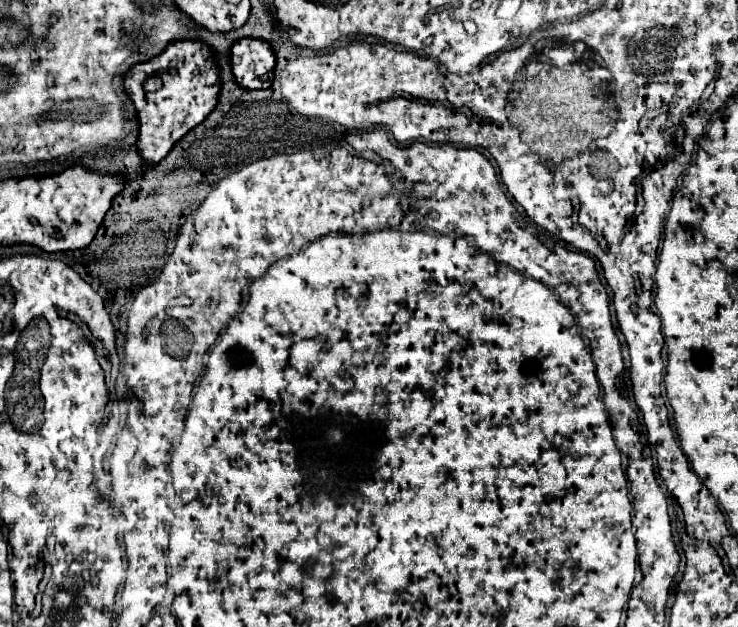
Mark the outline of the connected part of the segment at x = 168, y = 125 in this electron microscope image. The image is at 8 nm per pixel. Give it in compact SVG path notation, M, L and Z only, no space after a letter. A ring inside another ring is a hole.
M199 41L171 43L161 55L145 63L135 63L123 75L123 87L135 105L139 121L137 153L145 167L157 165L187 131L197 127L213 111L219 95L217 83L219 83L219 71L213 61L213 55L209 47ZM151 75L161 77L163 81L159 93L143 91L143 81Z

